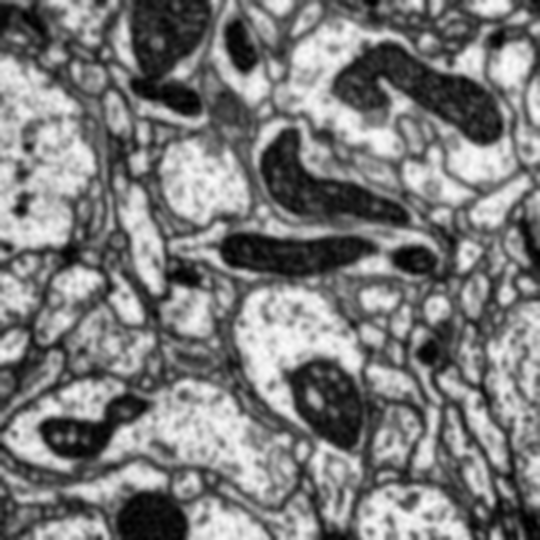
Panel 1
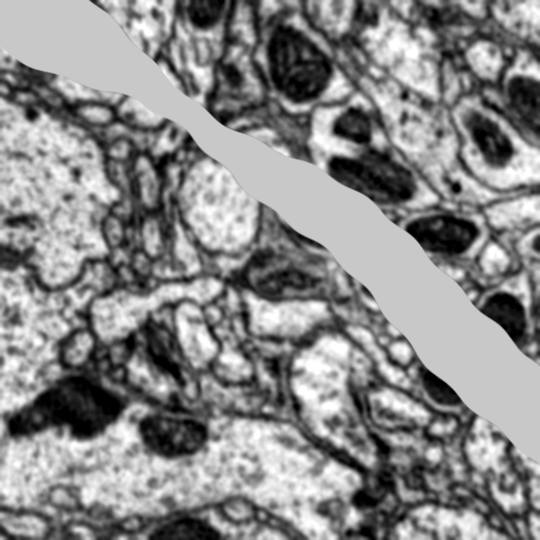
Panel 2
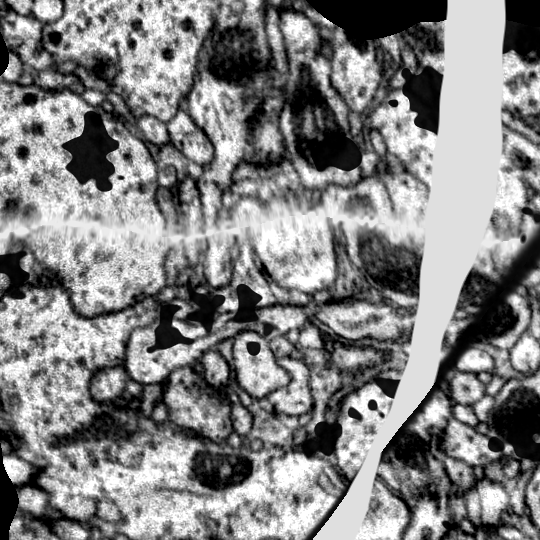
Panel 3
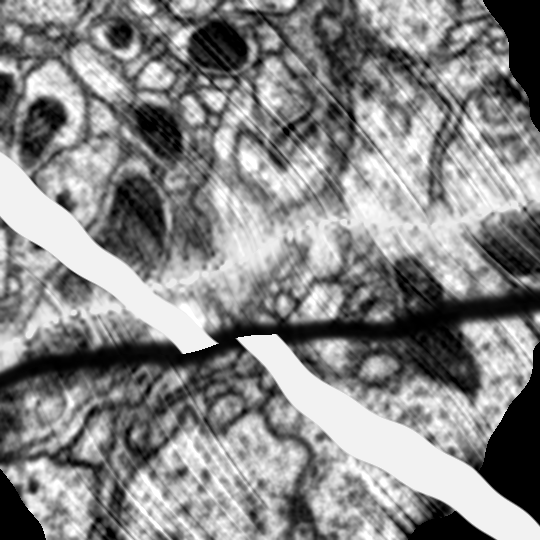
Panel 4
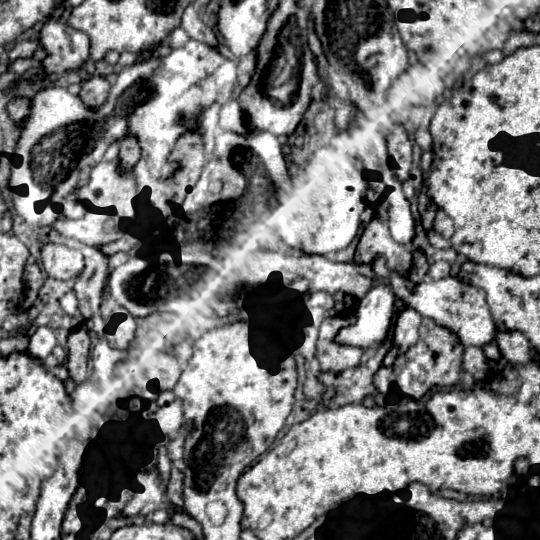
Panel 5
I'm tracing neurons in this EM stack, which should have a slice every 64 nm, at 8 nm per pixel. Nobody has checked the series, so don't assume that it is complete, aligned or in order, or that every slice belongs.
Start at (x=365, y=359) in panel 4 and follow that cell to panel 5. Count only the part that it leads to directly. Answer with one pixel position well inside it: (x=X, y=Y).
(x=513, y=346)

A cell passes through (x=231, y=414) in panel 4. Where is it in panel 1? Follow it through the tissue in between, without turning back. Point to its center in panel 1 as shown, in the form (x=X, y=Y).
(x=83, y=210)

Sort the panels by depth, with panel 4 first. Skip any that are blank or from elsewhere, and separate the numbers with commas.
4, 2, 3, 5, 1

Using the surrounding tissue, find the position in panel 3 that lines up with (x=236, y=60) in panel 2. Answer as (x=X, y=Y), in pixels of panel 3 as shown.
(x=263, y=116)

